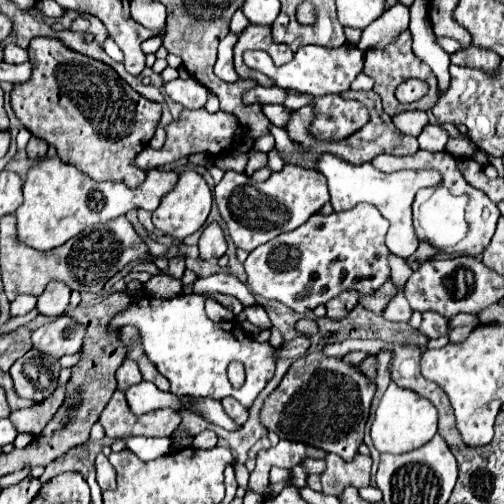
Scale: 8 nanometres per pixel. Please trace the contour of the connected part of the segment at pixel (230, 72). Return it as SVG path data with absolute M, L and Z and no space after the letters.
M230 32L218 46L218 60L216 60L216 66L214 66L214 74L226 82L236 82L238 76L236 76L236 70L234 70L234 60L232 60L232 48L238 40L238 34Z

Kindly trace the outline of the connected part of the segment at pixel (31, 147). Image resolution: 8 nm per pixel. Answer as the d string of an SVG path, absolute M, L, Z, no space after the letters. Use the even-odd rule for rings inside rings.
M30 138L26 150L28 150L30 160L42 160L46 156L46 152L48 152L48 144L44 140L40 140L40 138Z

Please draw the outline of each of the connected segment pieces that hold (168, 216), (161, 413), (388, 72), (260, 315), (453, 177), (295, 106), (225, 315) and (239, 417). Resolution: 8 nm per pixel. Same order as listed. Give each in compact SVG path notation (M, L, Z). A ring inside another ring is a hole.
M188 170L188 172L180 174L178 184L174 186L174 190L168 192L162 198L160 206L152 212L152 222L154 222L158 232L168 234L176 240L184 240L186 236L194 234L196 230L200 230L204 226L204 222L210 214L210 206L212 206L212 194L210 194L210 188L208 188L206 180L200 174Z
M116 390L108 406L102 410L98 422L104 426L108 438L122 440L130 436L172 436L180 424L180 416L170 408L136 416L130 412L124 392Z
M408 32L400 34L400 38L398 38L394 44L389 44L383 49L369 49L364 53L364 59L364 74L368 74L368 76L375 79L374 88L372 88L372 90L374 90L376 94L380 94L384 112L386 112L388 116L394 116L394 114L408 110L428 110L428 108L436 106L438 96L440 96L440 94L438 94L438 80L434 78L432 70L430 70L428 66L424 66L424 62L412 52L412 38L408 36ZM408 78L426 80L428 86L430 86L430 90L428 90L428 94L426 94L424 98L420 98L418 102L404 105L402 102L398 102L398 98L394 96L394 92L396 92L398 84L402 84L402 82L408 80Z
M260 304L246 306L244 308L244 314L246 314L246 320L252 322L252 324L256 324L256 326L262 326L262 328L270 328L272 326L270 324L270 318L268 318L268 314L264 310L264 306L260 306Z
M418 150L412 156L392 156L380 154L372 160L372 166L390 173L405 169L438 170L442 174L442 182L438 186L420 189L412 204L413 223L418 240L424 240L438 248L442 254L468 254L480 256L496 230L496 222L500 218L498 206L484 196L478 188L472 188L456 166L456 158L448 152L428 152Z
M297 92L294 95L289 95L283 105L289 110L298 110L299 108L309 104L312 96L306 93Z
M206 298L206 314L208 314L210 320L216 320L216 322L220 322L220 320L232 320L232 316L234 316L232 312L228 312L228 308L224 308L222 304L218 304L212 298Z
M226 396L226 400L222 400L222 406L224 406L226 414L228 414L238 426L242 426L242 424L246 422L246 418L248 418L248 410L246 410L238 400L232 400L230 396Z

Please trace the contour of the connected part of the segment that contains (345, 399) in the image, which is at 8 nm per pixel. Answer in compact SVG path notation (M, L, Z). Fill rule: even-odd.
M310 354L294 360L278 388L266 398L260 418L268 430L274 430L284 440L306 442L352 460L364 442L374 390L376 386L352 368L352 364L324 354Z

